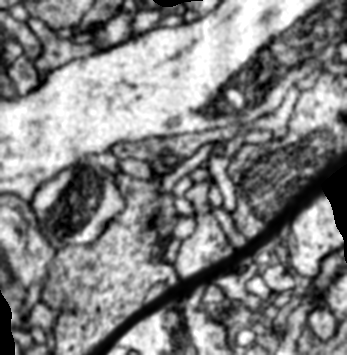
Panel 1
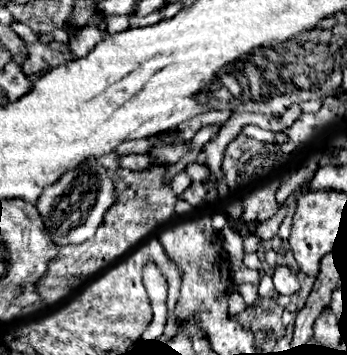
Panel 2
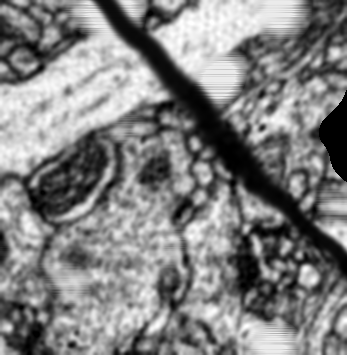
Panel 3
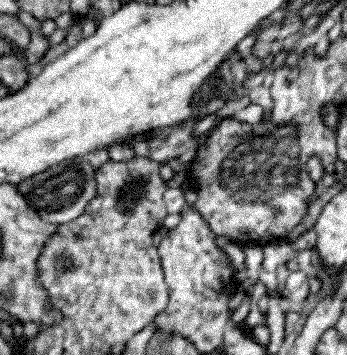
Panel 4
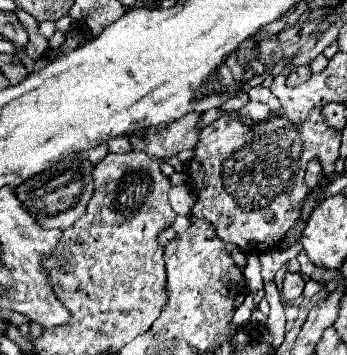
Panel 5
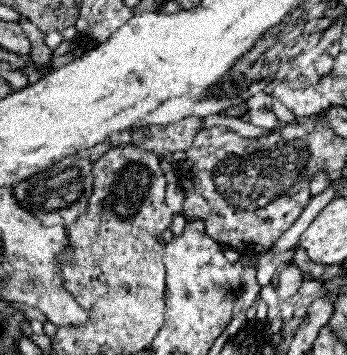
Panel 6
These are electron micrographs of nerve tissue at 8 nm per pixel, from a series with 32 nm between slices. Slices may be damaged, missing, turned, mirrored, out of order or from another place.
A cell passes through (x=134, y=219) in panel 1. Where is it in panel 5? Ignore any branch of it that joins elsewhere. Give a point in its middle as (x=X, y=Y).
(x=109, y=272)

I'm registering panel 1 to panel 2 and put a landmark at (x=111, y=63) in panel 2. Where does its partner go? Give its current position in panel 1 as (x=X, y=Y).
(x=131, y=59)

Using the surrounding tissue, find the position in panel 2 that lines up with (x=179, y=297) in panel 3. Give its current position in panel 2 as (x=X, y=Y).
(x=170, y=305)

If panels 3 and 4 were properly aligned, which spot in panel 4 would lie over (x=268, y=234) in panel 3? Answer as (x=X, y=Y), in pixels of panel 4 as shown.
(x=251, y=244)

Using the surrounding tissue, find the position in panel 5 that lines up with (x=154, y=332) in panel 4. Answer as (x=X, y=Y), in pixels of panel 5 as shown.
(x=155, y=334)

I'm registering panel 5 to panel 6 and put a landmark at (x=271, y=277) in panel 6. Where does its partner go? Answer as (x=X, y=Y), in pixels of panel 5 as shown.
(x=274, y=276)

